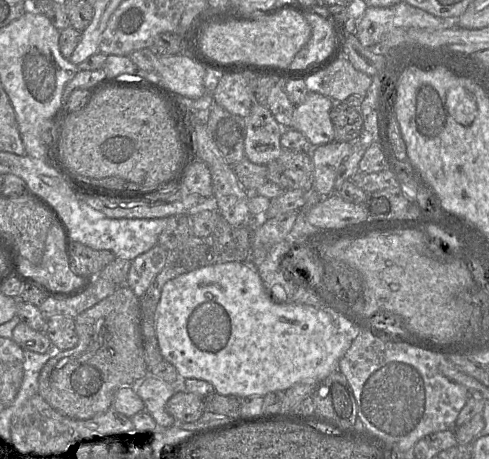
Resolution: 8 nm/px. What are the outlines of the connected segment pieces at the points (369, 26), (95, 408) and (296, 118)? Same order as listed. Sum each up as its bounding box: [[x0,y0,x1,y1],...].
[[356,2,458,47],[38,285,149,420],[291,90,334,147]]

